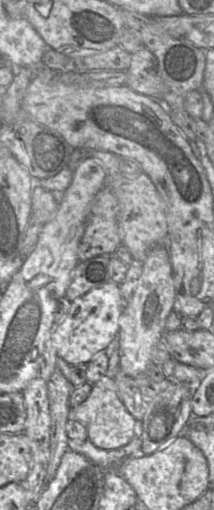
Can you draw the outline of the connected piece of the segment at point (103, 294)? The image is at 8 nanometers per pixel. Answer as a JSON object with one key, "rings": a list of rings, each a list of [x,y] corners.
{"rings":[[[108,281],[74,299],[67,315],[53,329],[51,340],[57,357],[70,365],[77,365],[89,363],[97,353],[105,352],[119,332],[119,319],[123,309],[120,286],[114,281]]]}

